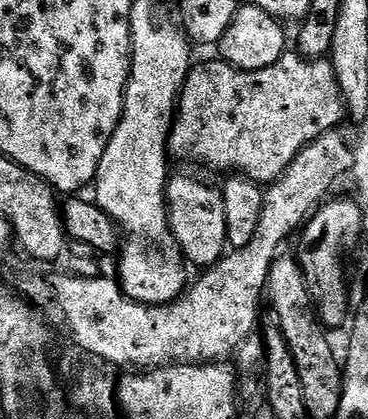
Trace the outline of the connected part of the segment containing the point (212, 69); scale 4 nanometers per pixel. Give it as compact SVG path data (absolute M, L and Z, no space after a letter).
M296 52L284 53L277 62L270 64L270 68L262 68L261 70L240 70L237 66L229 66L223 60L215 61L208 62L205 66L193 65L188 72L187 80L184 81L183 88L180 89L180 98L168 136L167 152L173 159L181 158L184 162L197 162L198 165L209 166L212 170L228 170L224 172L242 174L251 182L271 184L280 179L282 172L286 172L286 168L290 168L294 156L298 156L298 152L302 152L302 148L306 148L310 143L318 141L323 134L329 134L332 130L337 129L341 125L339 122L346 118L344 97L338 88L338 80L331 61L305 58Z

